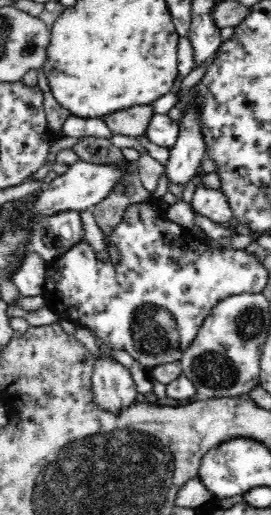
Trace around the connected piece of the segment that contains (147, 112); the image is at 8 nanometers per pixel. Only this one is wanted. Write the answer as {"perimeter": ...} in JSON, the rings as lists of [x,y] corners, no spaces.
{"perimeter":[[[143,105],[110,114],[104,118],[113,135],[145,137],[154,117],[152,105]]]}

